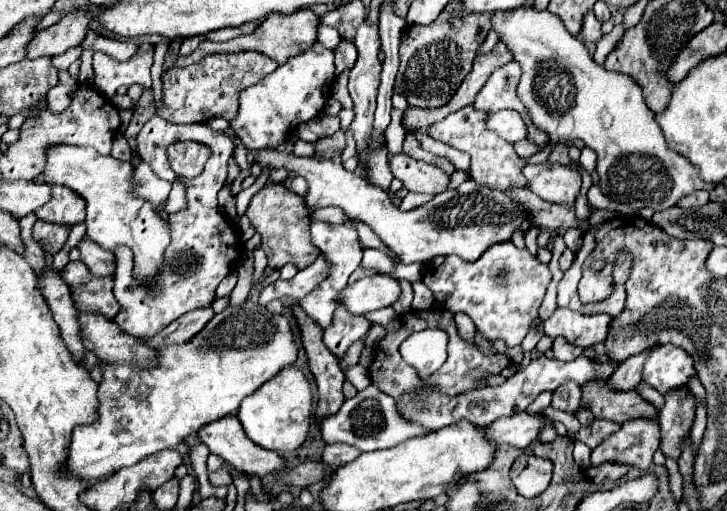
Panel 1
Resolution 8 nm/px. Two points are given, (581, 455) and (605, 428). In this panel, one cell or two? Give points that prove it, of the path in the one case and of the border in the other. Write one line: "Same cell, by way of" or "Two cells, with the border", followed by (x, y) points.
Two cells, with the border (573, 439), (583, 442), (588, 448), (590, 448), (591, 451)

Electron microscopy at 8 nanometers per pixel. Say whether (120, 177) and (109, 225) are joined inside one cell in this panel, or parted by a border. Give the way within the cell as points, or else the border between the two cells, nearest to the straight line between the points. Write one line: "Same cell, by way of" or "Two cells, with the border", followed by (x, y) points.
Same cell, by way of (106, 201)

